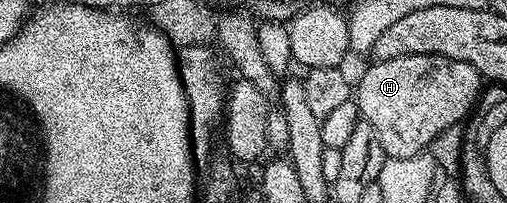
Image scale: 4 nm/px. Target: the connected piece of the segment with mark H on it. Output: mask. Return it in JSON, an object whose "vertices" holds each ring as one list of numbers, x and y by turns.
{"vertices":[[407,55,399,59,386,61,374,60,373,66,355,85,355,100,362,118,379,131,379,143,383,143,386,157,410,157,416,153,424,153,429,144,447,127,462,124,465,116,478,104,483,78,467,63,459,63,455,59,436,57,435,55]]}

